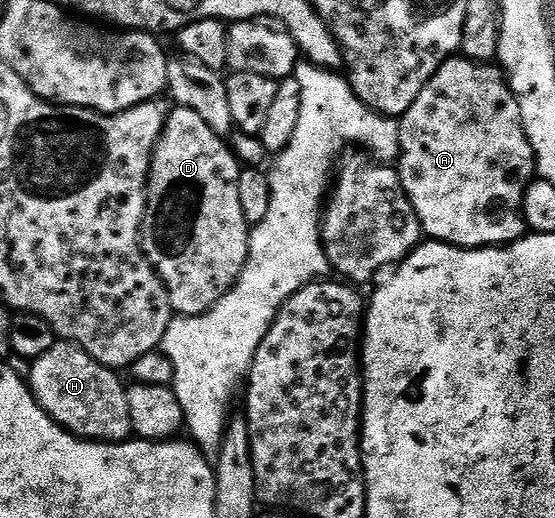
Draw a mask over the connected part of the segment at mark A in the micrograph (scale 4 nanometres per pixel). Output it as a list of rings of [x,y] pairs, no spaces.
[[[457,54],[447,60],[439,70],[426,82],[422,94],[406,110],[406,114],[399,117],[400,122],[400,158],[398,171],[400,181],[414,206],[414,214],[420,223],[420,231],[427,239],[441,240],[443,244],[453,244],[459,248],[494,248],[502,244],[513,244],[525,235],[524,213],[522,212],[522,198],[526,186],[537,175],[536,155],[526,138],[526,130],[522,126],[522,110],[518,106],[518,98],[512,93],[508,85],[508,77],[504,75],[503,68],[492,62],[469,60],[463,54]]]

